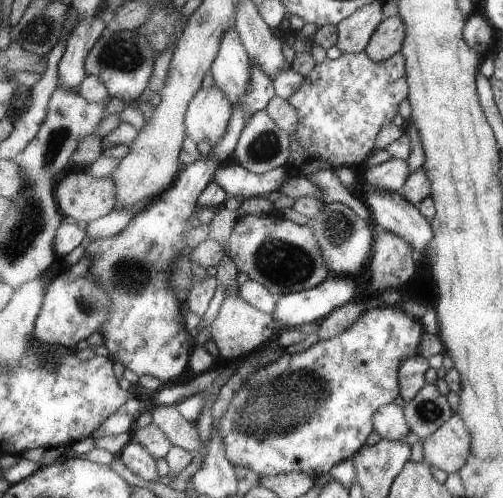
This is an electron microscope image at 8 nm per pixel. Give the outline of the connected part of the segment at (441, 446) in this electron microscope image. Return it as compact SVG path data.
M455 413L431 438L423 441L423 461L448 474L458 473L468 462L471 443L472 433L466 422Z

